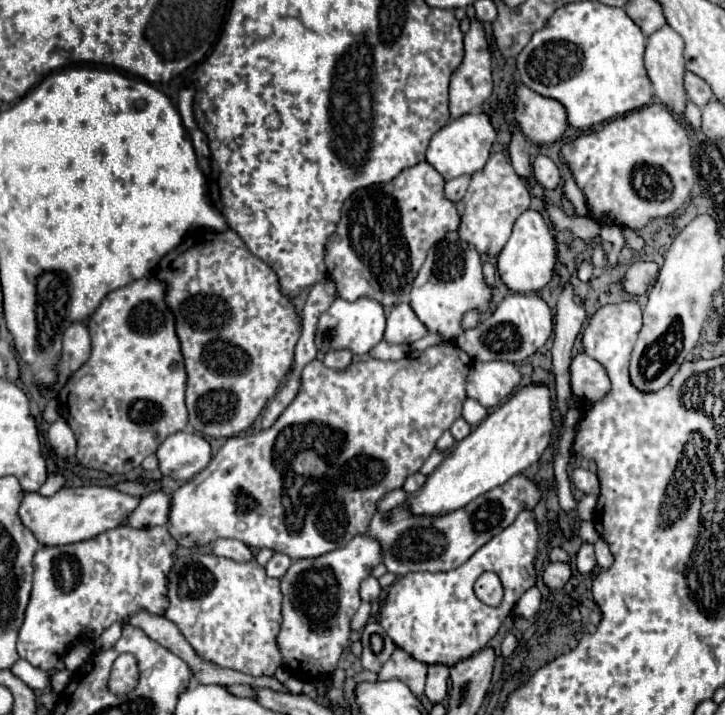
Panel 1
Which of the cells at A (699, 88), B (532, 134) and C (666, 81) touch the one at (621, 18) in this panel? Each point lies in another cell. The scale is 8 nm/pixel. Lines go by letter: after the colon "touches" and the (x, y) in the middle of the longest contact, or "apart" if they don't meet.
A: apart
B: touches (547, 97)
C: touches (646, 70)

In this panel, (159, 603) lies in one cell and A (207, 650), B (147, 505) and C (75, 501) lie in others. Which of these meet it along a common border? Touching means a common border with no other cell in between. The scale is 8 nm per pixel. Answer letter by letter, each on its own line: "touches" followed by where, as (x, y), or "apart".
A: touches (166, 586)
B: touches (144, 527)
C: touches (83, 539)

